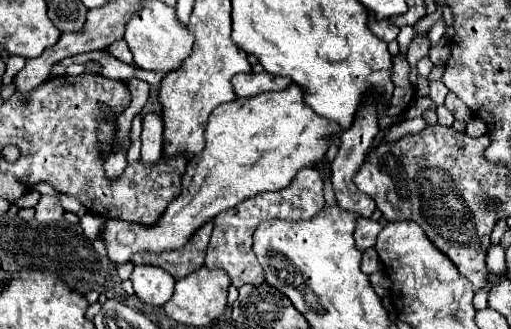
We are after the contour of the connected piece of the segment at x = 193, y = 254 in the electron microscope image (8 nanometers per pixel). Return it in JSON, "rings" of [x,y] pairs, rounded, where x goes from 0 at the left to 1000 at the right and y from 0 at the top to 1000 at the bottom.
{"rings":[[[409,672],[409,684],[397,684],[378,714],[378,733],[370,733],[370,745],[362,757],[350,757],[339,769],[315,769],[315,775],[280,769],[276,781],[260,787],[260,805],[288,805],[288,799],[307,805],[307,812],[323,818],[331,836],[339,836],[342,854],[350,854],[354,842],[378,830],[382,818],[389,818],[397,805],[405,745],[413,726],[413,696],[417,696],[417,672]]]}

